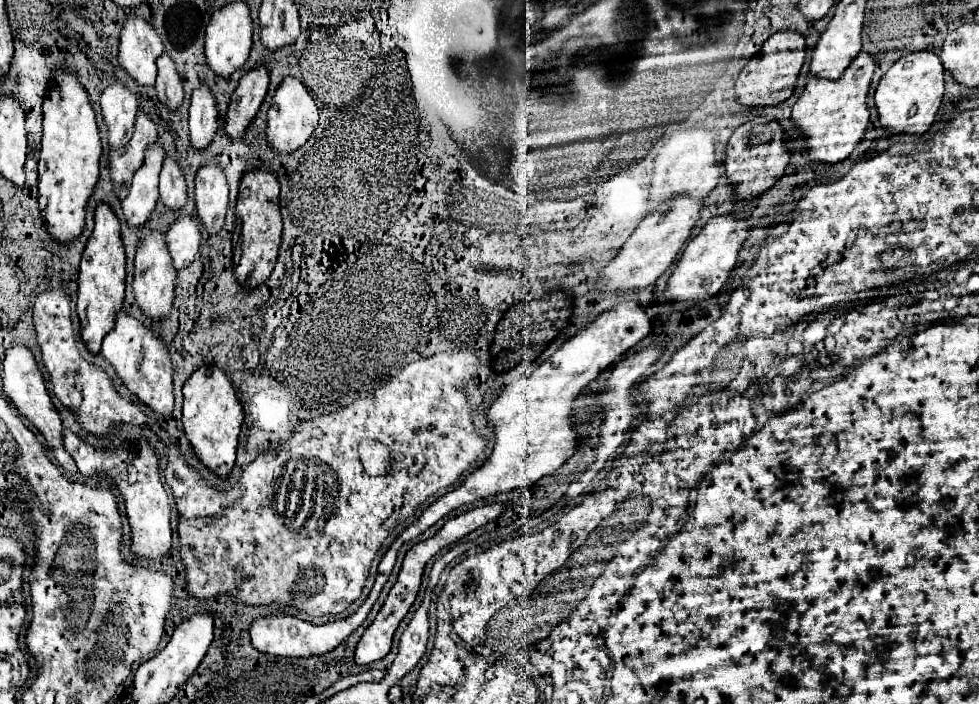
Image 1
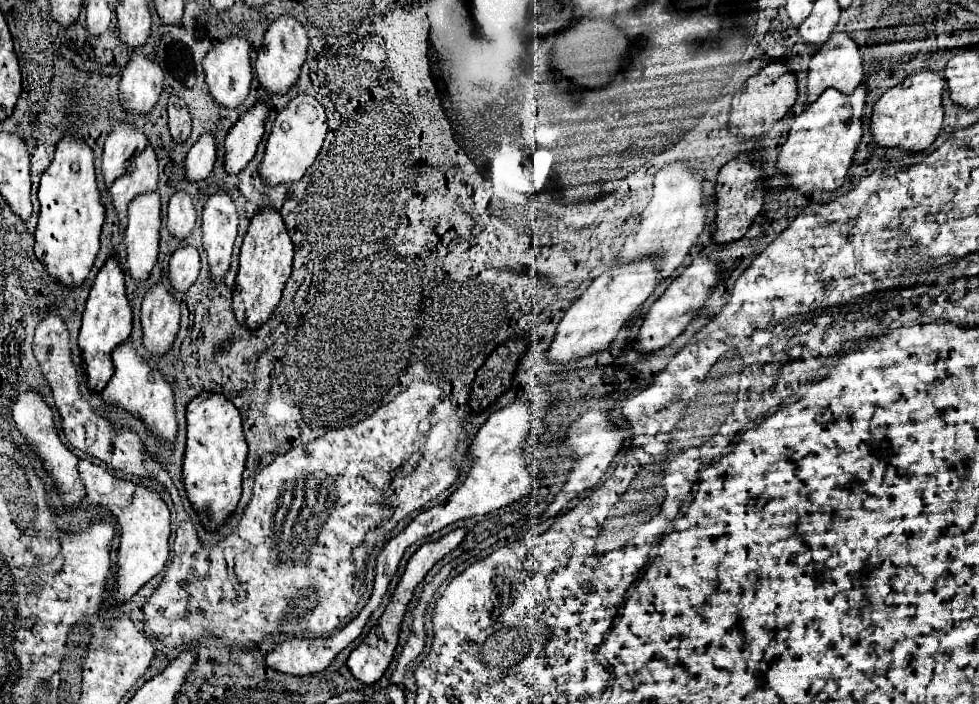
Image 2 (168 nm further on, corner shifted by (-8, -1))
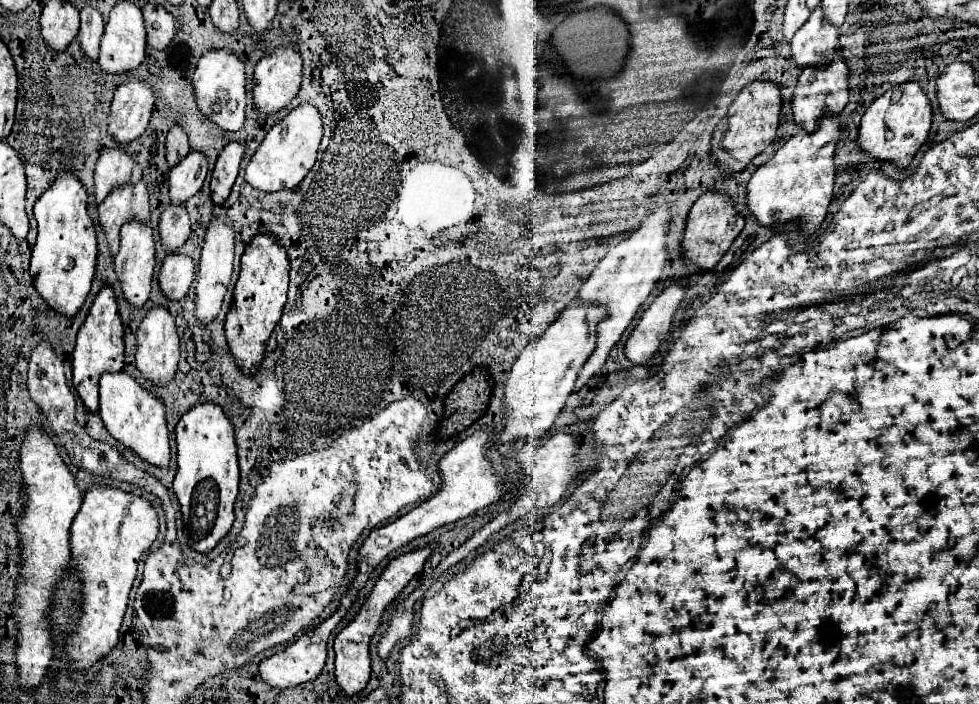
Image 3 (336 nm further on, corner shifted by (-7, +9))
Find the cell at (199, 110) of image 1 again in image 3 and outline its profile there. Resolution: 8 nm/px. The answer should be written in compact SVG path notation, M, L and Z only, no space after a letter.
M190 151L184 159L180 159L168 173L172 205L180 205L192 195L196 195L206 179L206 173L208 173L208 159L204 153Z

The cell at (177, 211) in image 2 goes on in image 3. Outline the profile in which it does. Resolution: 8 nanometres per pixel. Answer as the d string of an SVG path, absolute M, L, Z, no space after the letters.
M178 205L178 207L166 207L160 215L160 237L162 243L166 247L168 253L178 251L180 245L184 245L184 241L190 235L190 215L186 211L186 207Z

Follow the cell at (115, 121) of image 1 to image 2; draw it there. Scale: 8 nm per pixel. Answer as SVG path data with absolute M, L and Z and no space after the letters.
M115 123L113 131L109 133L105 141L105 151L103 151L103 183L109 189L113 181L129 169L129 161L139 155L141 149L147 147L147 137L131 127L129 123Z

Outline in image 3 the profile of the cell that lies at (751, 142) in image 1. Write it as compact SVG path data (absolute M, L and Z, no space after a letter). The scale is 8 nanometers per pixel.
M706 191L704 195L700 195L688 213L686 235L682 239L682 249L688 263L700 271L712 269L722 259L722 255L730 249L732 241L738 237L744 225L746 225L746 219L738 213L736 203L726 193Z

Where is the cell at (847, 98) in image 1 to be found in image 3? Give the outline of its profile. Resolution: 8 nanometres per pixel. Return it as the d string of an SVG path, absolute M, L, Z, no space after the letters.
M824 111L816 121L816 131L808 133L802 125L798 125L798 133L784 139L774 157L754 171L746 187L746 195L750 211L762 225L780 225L800 219L800 223L806 227L806 233L818 229L818 225L826 217L832 199L836 179L834 153L838 139L840 117Z

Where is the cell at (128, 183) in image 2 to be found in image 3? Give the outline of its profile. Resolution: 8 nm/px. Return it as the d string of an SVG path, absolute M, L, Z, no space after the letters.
M144 181L118 185L108 193L108 197L98 205L100 223L104 225L106 239L110 243L112 255L118 253L120 245L120 227L130 217L138 217L140 221L150 219L150 195Z

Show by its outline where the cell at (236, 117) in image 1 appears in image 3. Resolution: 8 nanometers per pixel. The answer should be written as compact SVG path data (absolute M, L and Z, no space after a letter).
M230 141L222 149L222 153L220 153L218 161L216 161L214 173L212 173L212 183L210 183L212 199L214 199L216 205L224 203L224 199L228 197L228 193L230 193L234 181L236 181L244 151L246 151L244 141Z

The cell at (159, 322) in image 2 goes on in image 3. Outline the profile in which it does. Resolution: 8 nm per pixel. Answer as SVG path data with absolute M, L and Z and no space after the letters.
M154 305L148 311L148 315L142 319L142 323L136 331L136 341L138 341L138 349L136 349L138 371L154 383L168 383L176 373L178 357L180 357L180 339L176 333L172 313L162 305Z

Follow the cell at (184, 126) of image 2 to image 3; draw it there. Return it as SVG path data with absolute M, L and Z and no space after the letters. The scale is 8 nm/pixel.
M172 125L168 131L168 137L166 137L168 165L176 165L176 161L180 161L180 157L186 157L188 151L190 151L188 135L184 133L184 129L180 125Z

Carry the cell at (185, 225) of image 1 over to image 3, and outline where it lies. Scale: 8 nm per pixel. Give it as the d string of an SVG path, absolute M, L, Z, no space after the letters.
M170 253L162 263L158 279L162 279L160 287L164 295L178 301L188 293L194 281L194 261L188 255Z

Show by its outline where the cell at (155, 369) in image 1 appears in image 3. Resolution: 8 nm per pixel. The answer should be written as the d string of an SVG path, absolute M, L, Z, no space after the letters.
M126 369L120 373L102 373L100 377L100 409L98 409L108 433L140 455L146 463L156 467L168 467L170 461L170 435L166 423L164 403L144 389Z

